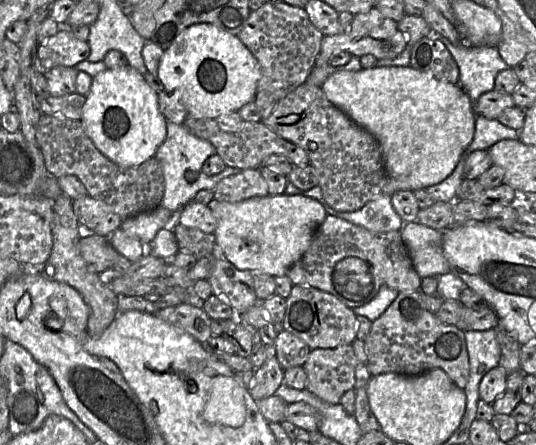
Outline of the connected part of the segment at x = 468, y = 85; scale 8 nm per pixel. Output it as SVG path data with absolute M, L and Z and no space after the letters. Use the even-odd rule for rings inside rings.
M443 36L438 39L454 58L459 68L459 86L469 96L472 103L484 93L494 90L495 78L497 74L509 68L500 57L496 47L472 47L467 46L460 40L459 44L453 44Z

